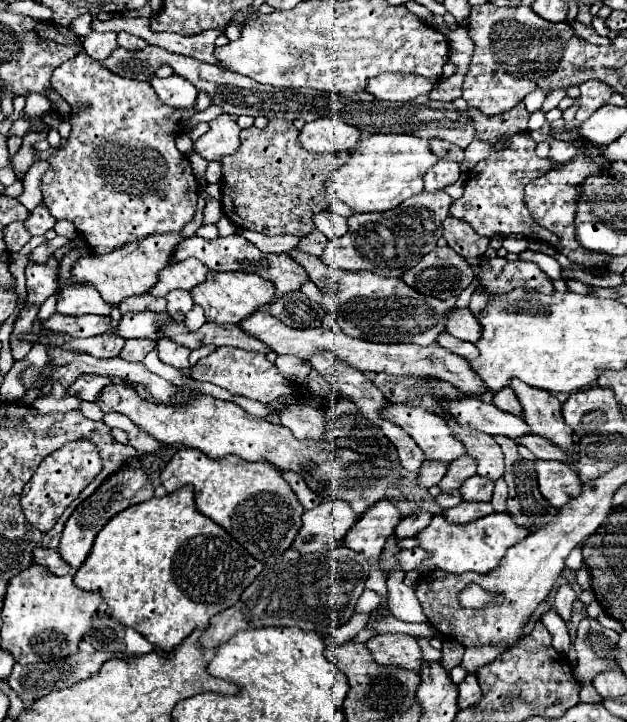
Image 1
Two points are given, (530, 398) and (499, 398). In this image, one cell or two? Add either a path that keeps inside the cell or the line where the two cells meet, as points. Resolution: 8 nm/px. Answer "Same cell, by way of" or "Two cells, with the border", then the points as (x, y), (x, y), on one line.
Two cells, with the border (510, 386), (514, 390), (514, 393), (518, 396), (520, 403), (522, 404), (523, 416)

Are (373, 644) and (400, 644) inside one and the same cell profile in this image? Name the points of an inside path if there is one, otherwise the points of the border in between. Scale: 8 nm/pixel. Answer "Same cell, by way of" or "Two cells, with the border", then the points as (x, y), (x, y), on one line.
Same cell, by way of (387, 647)

